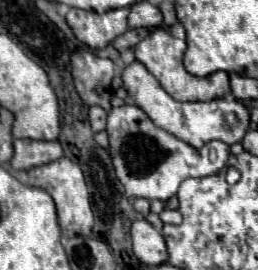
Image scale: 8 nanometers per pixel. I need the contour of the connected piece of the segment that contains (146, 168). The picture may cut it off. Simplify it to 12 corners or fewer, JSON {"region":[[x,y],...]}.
{"region":[[113,107],[109,151],[125,195],[167,201],[187,177],[225,167],[229,145],[201,149]]}

